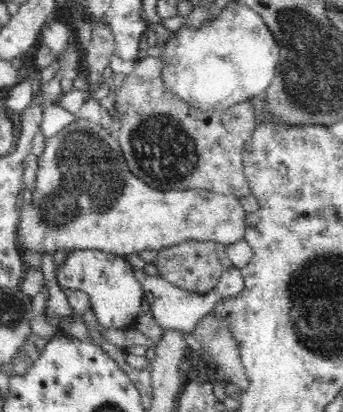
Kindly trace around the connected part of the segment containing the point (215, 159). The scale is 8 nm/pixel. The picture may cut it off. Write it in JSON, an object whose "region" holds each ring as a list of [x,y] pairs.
{"region":[[[159,57],[139,59],[134,71],[126,75],[116,93],[115,112],[123,114],[119,119],[117,136],[129,170],[144,183],[160,191],[197,189],[238,198],[251,194],[243,168],[243,149],[257,127],[252,101],[243,101],[225,110],[200,111],[168,91],[161,77],[163,67],[164,62]]]}

